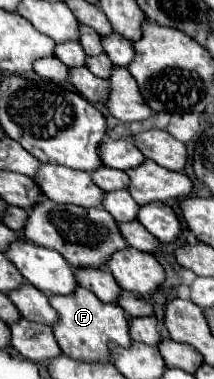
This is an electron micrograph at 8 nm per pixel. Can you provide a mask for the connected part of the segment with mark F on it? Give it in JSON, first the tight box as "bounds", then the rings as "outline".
{"bounds":[51,287,131,363],"outline":[[[79,287],[75,295],[51,297],[51,305],[59,313],[59,321],[53,325],[53,331],[63,355],[85,363],[111,363],[113,357],[109,343],[131,347],[129,315],[117,303],[103,303],[95,293]]]}

